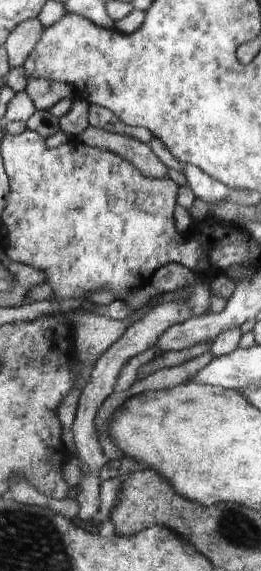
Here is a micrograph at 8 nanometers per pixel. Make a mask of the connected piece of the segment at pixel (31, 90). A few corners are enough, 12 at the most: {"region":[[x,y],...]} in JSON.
{"region":[[27,79],[24,92],[37,111],[75,94],[69,84]]}

